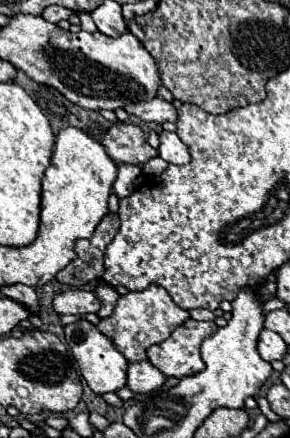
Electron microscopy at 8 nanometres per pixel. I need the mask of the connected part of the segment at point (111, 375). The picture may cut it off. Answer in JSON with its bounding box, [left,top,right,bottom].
[65,319,127,395]

